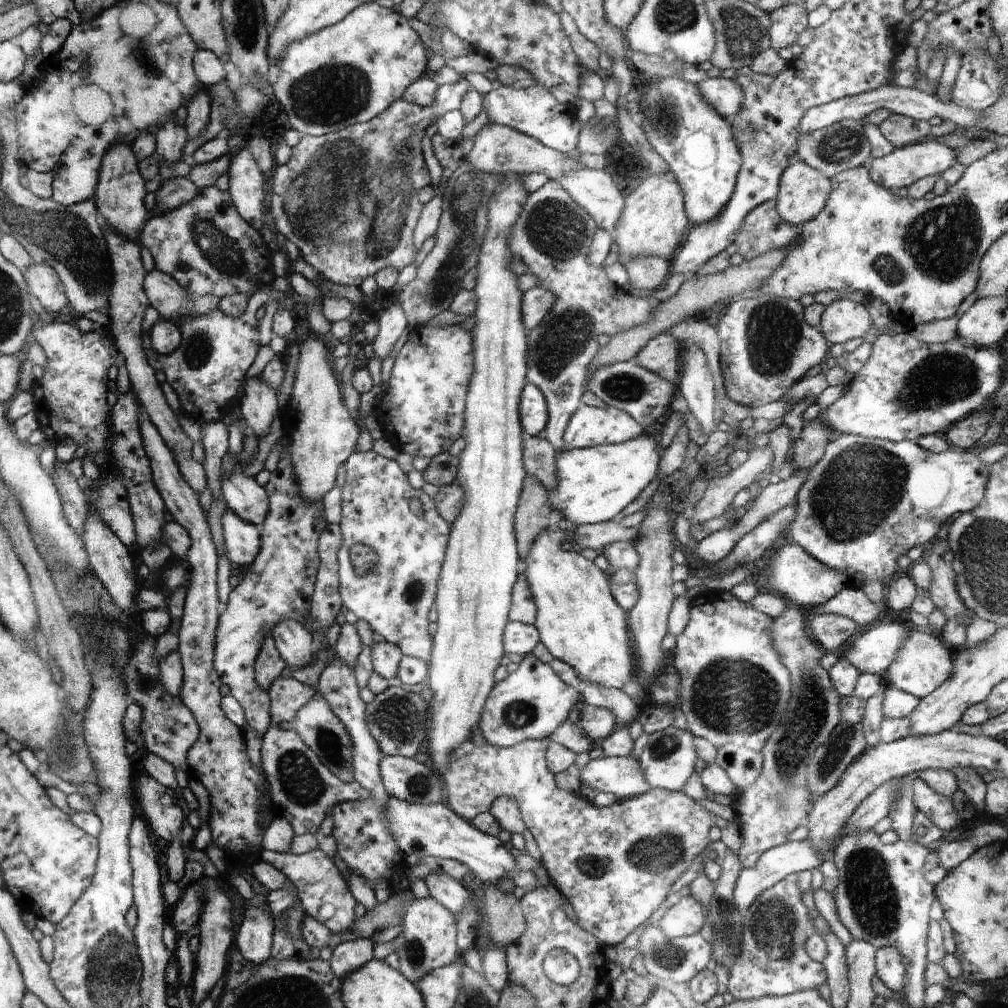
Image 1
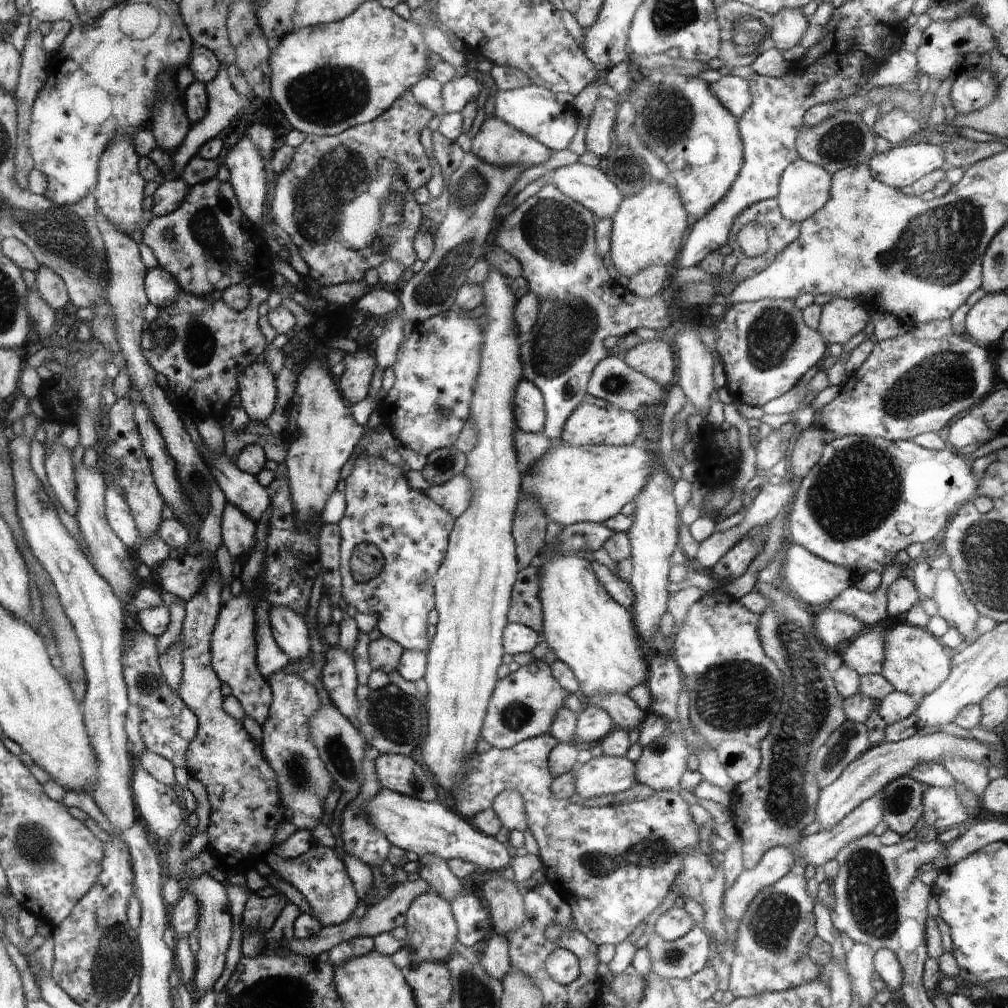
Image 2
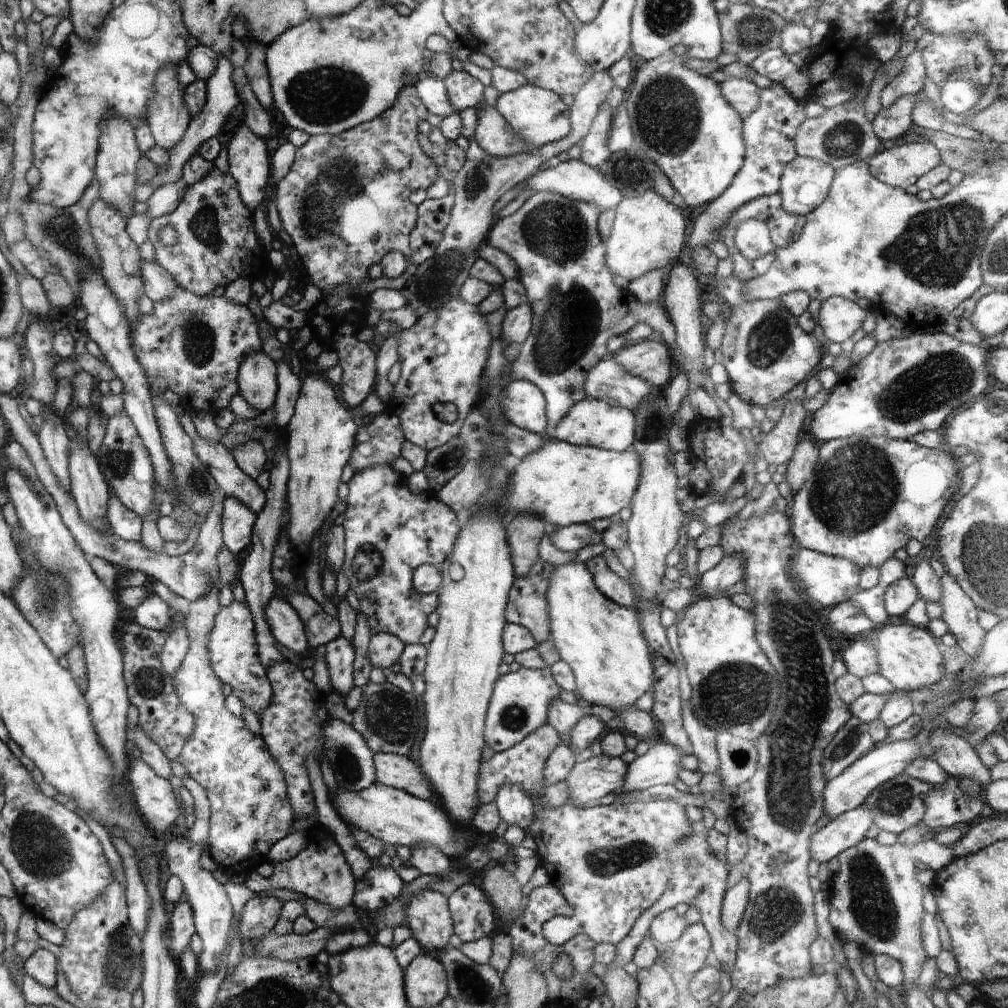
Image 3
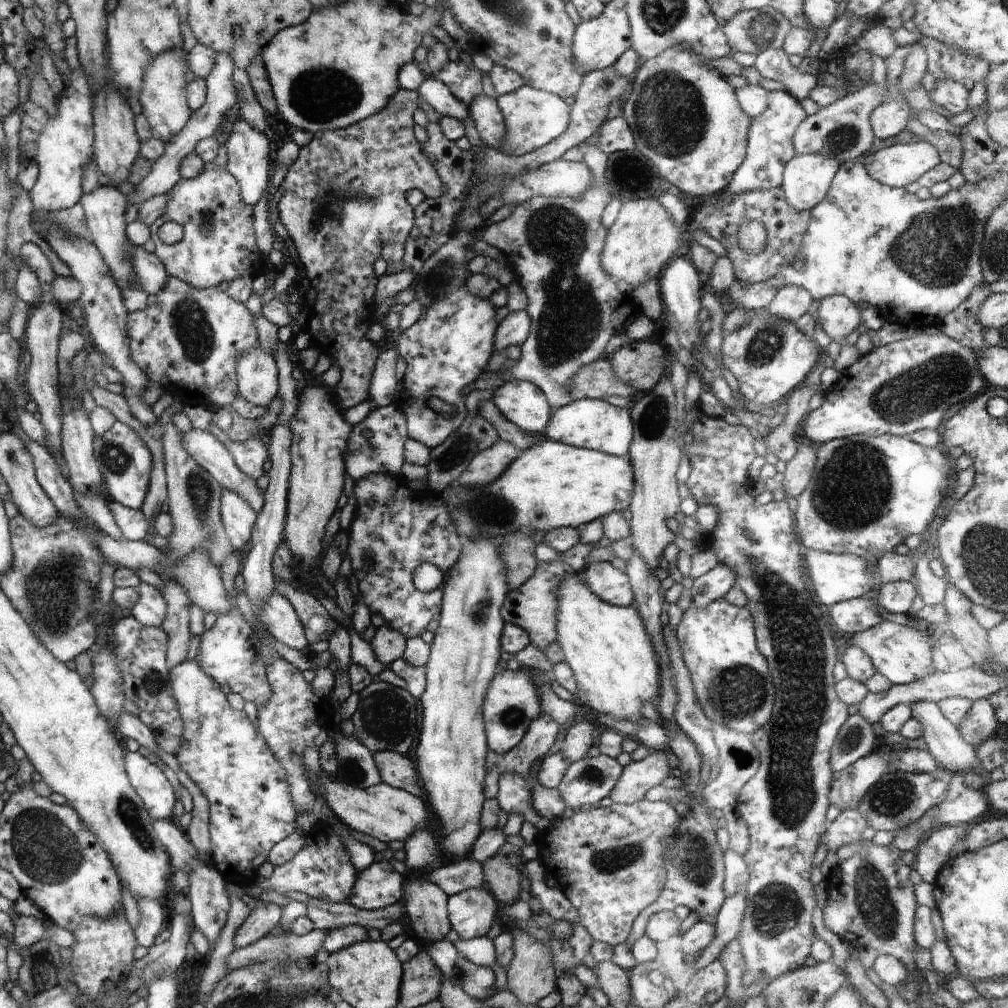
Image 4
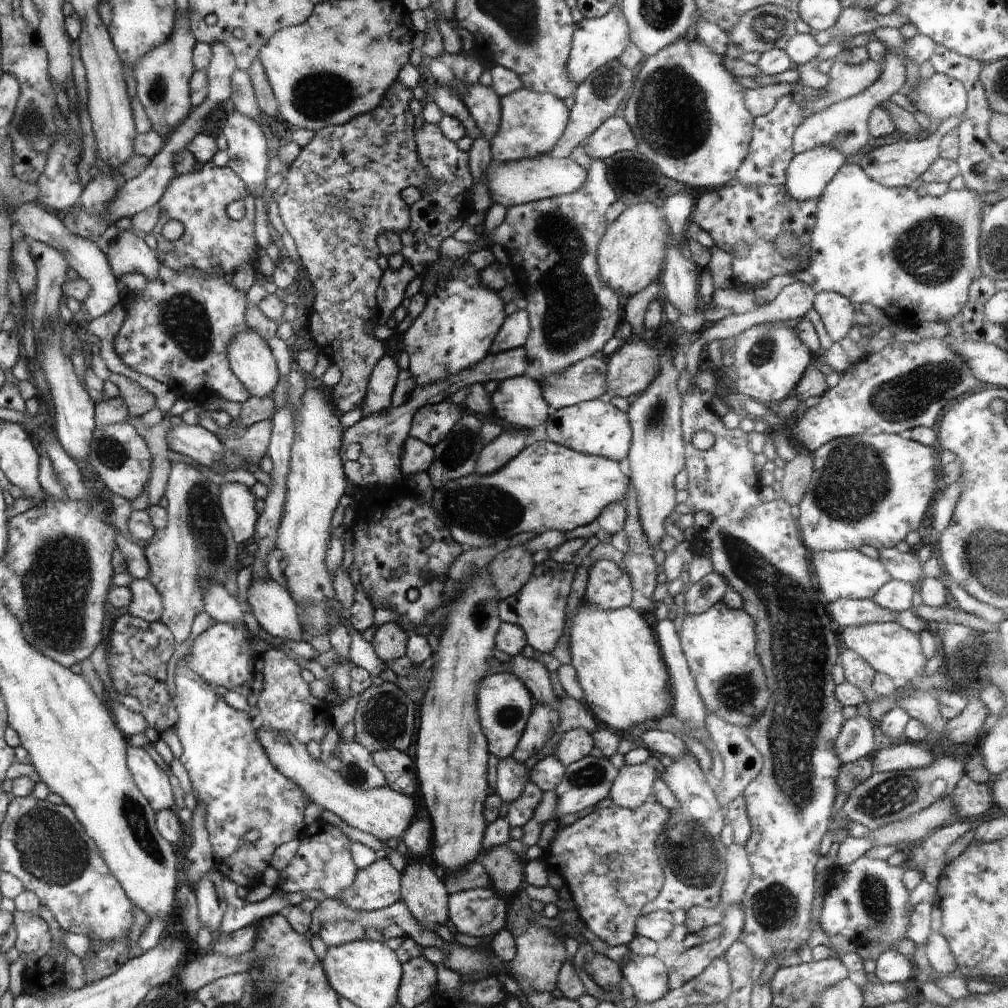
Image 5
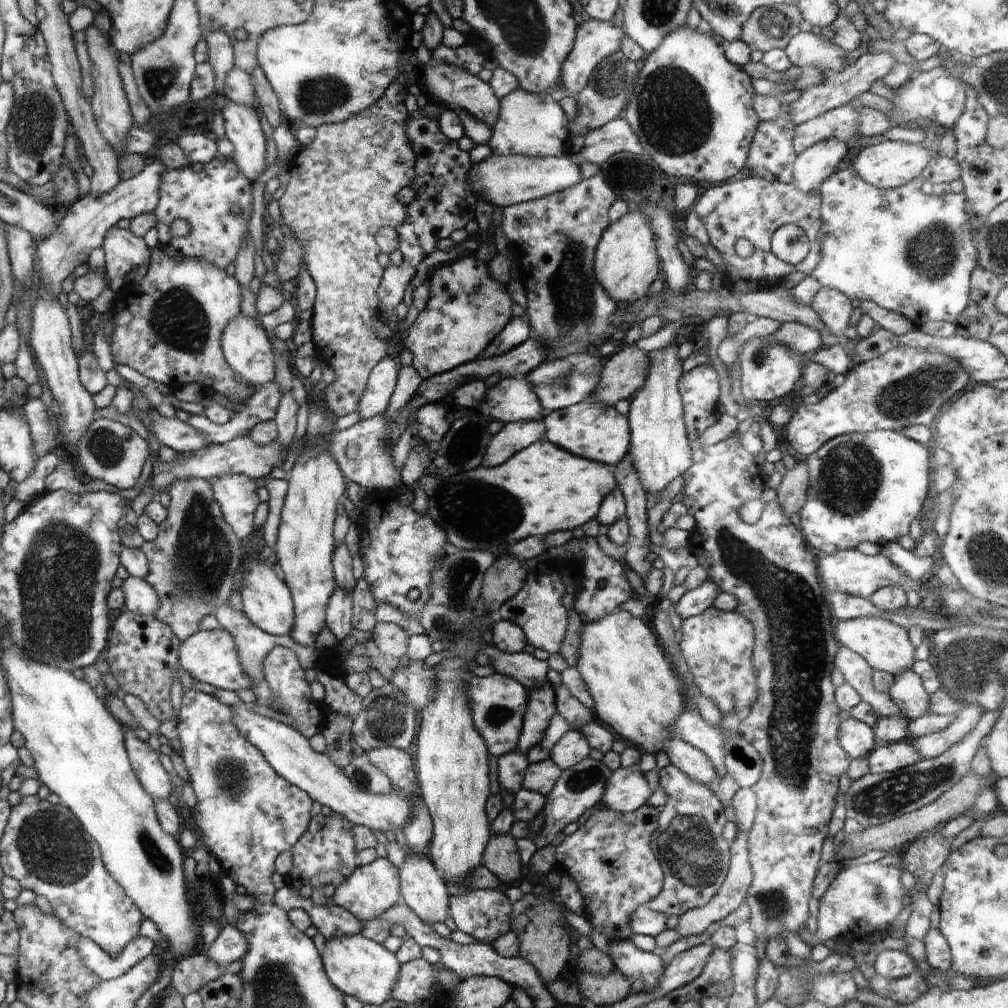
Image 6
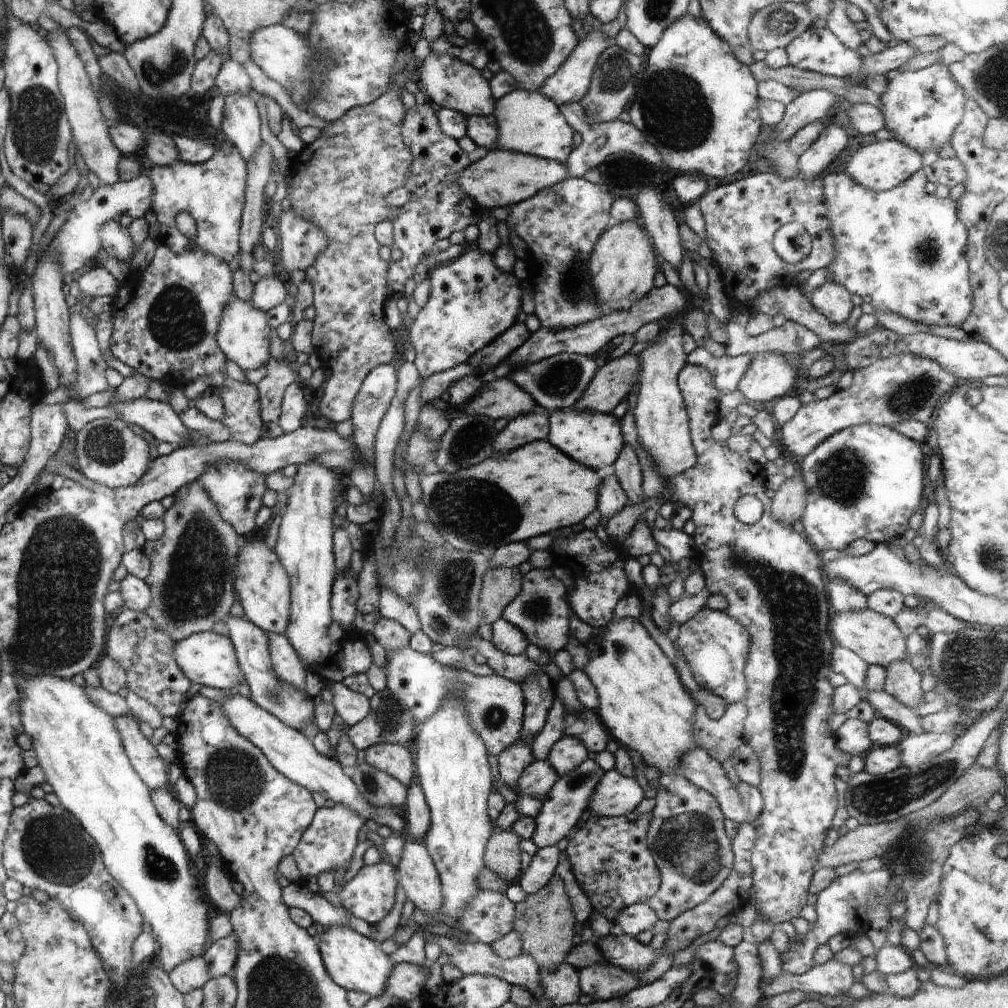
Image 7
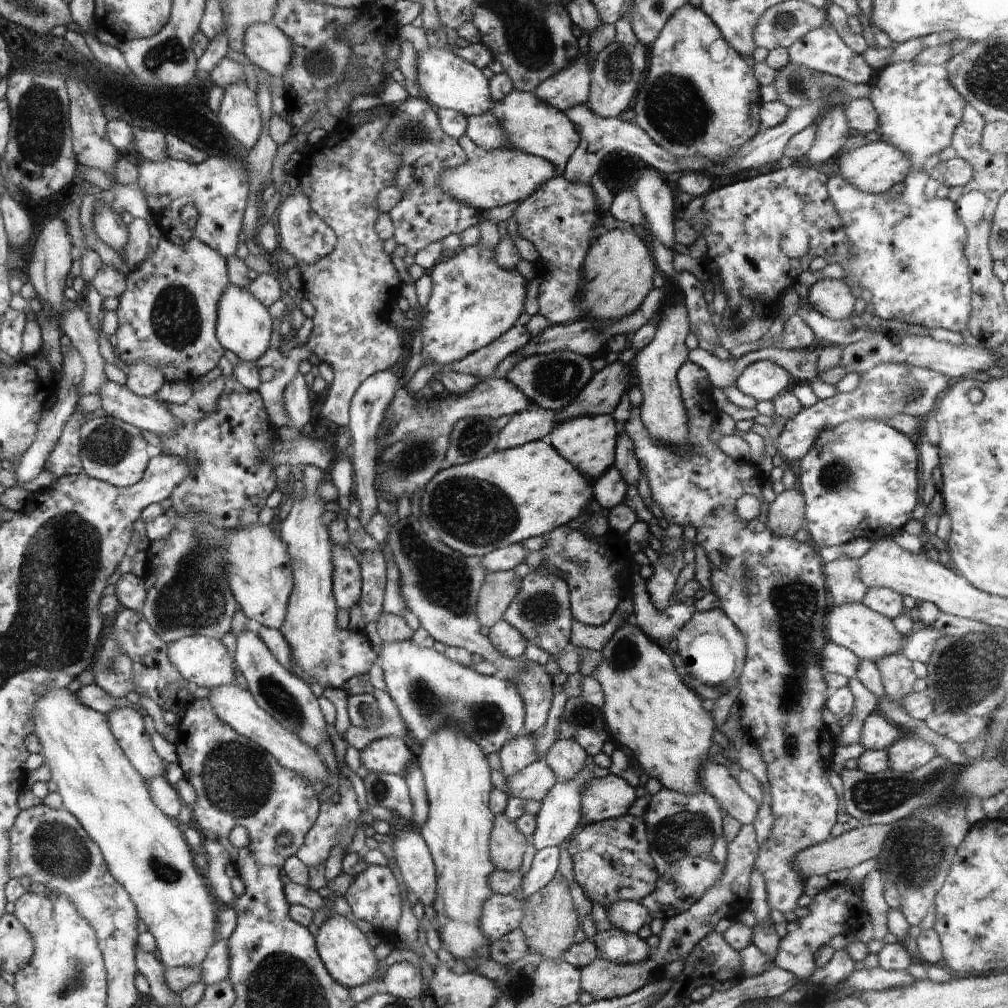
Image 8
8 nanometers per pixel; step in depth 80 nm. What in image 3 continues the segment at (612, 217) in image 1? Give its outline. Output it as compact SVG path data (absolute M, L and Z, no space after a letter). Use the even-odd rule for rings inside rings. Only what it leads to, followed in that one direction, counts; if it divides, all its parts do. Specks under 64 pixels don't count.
M574 155L567 161L561 161L558 166L542 168L542 170L528 180L527 188L532 188L534 192L550 192L551 194L561 195L566 199L582 201L586 202L586 204L594 204L601 212L610 210L610 208L616 208L623 197L620 190L612 186L612 184L602 176L598 168L583 163L578 155Z

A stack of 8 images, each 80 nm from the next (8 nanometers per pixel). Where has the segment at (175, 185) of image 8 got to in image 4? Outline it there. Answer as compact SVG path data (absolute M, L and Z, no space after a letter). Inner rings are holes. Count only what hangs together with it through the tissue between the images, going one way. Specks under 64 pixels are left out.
M210 162L196 178L179 182L169 194L166 214L149 227L150 239L156 246L155 256L164 264L167 274L200 291L225 286L238 276L254 279L264 274L269 256L258 249L254 240L252 207L242 201L237 178L228 169ZM169 221L180 224L183 230L182 240L170 246L158 238L160 226Z

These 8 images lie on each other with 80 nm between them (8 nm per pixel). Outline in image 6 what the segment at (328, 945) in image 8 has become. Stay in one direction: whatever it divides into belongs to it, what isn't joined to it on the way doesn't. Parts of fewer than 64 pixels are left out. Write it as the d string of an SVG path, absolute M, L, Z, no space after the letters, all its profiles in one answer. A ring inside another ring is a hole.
M361 933L342 935L328 939L321 956L324 958L329 979L346 995L355 996L360 1002L373 1005L381 1005L392 998L401 965L394 953L388 951L384 945L367 939Z

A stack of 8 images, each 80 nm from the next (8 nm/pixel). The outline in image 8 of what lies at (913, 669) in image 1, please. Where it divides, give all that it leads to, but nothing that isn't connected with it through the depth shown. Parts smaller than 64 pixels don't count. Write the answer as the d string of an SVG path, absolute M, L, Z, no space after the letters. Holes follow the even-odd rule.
M862 602L830 604L825 628L828 640L851 650L859 659L872 662L897 653L904 644L903 636L896 630L893 621L883 614L870 610Z

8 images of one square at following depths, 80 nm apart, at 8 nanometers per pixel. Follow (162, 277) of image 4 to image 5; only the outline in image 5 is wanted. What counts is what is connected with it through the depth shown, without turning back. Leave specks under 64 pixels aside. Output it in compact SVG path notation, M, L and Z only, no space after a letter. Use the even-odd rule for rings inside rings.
M122 231L112 240L106 258L117 280L126 273L142 274L146 280L156 280L160 272L160 260L155 252L142 238L129 231Z

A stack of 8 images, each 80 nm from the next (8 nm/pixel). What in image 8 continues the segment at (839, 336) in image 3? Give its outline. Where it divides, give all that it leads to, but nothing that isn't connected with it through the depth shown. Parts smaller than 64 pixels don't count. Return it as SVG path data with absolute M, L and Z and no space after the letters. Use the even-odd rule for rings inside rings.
M820 279L809 288L808 304L822 316L842 320L854 314L855 298L843 280Z

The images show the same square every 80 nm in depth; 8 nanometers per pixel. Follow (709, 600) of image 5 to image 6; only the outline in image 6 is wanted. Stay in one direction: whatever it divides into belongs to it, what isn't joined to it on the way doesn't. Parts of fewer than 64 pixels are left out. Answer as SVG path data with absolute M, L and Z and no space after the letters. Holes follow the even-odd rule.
M706 580L698 588L686 591L686 593L676 603L676 614L680 618L690 618L702 614L707 608L712 607L712 602L720 594L718 586L712 580Z

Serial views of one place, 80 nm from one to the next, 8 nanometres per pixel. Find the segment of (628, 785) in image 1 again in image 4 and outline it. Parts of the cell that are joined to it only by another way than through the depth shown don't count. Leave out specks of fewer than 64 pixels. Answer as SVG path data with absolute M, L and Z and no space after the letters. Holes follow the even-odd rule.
M604 754L596 758L586 757L577 762L570 763L570 766L560 782L559 790L566 802L566 807L573 811L580 811L584 806L592 806L608 797L614 786L618 783L620 776L624 772L624 767L616 759L609 758Z

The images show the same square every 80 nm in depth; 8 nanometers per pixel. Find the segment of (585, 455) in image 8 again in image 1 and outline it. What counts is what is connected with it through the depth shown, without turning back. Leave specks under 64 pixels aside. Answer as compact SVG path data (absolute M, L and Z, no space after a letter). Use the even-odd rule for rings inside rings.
M581 403L568 422L564 442L568 449L582 449L627 442L643 434L643 427L626 412Z

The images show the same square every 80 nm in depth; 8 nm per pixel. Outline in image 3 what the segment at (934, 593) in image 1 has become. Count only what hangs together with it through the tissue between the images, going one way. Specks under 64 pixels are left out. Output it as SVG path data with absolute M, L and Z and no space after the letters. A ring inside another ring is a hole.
M947 573L937 579L937 594L942 608L941 619L956 638L956 646L967 655L976 656L985 631L978 623L978 610L974 602Z

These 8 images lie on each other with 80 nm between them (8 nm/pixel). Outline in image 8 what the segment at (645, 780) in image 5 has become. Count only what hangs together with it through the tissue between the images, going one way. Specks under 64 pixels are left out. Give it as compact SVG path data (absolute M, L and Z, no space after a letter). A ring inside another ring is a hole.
M609 773L604 778L599 774L589 780L582 793L581 813L584 820L590 823L602 822L628 813L628 809L637 800L636 788L629 785L622 777Z

